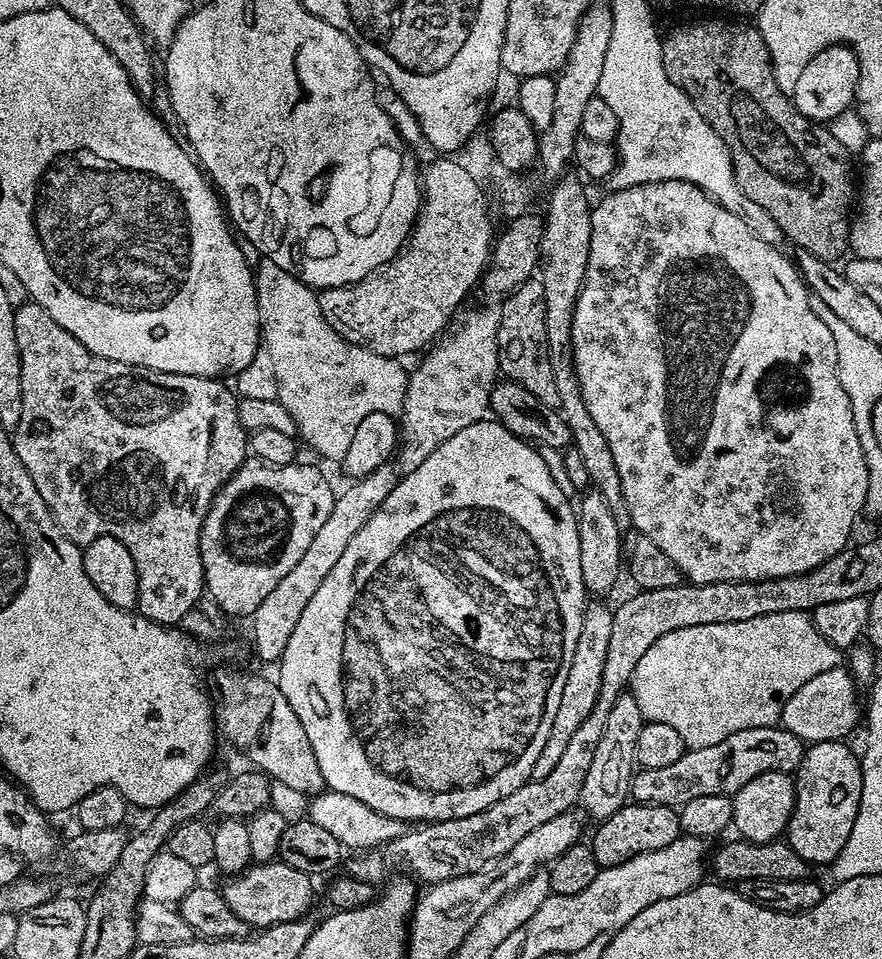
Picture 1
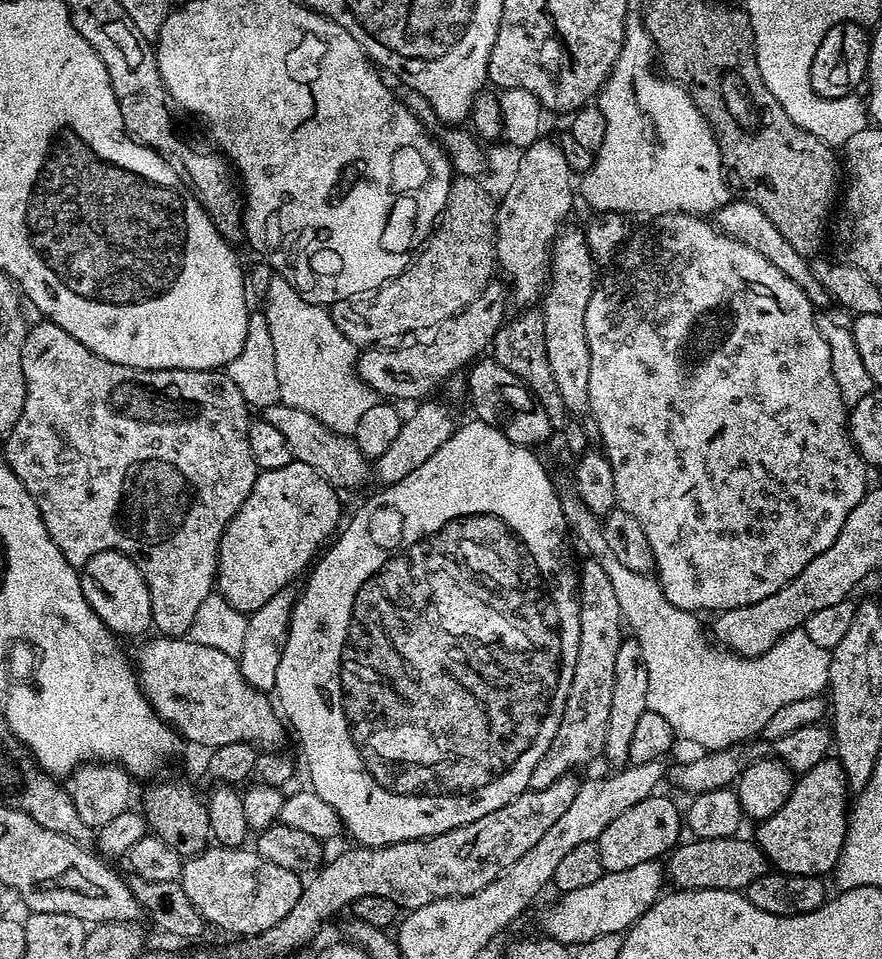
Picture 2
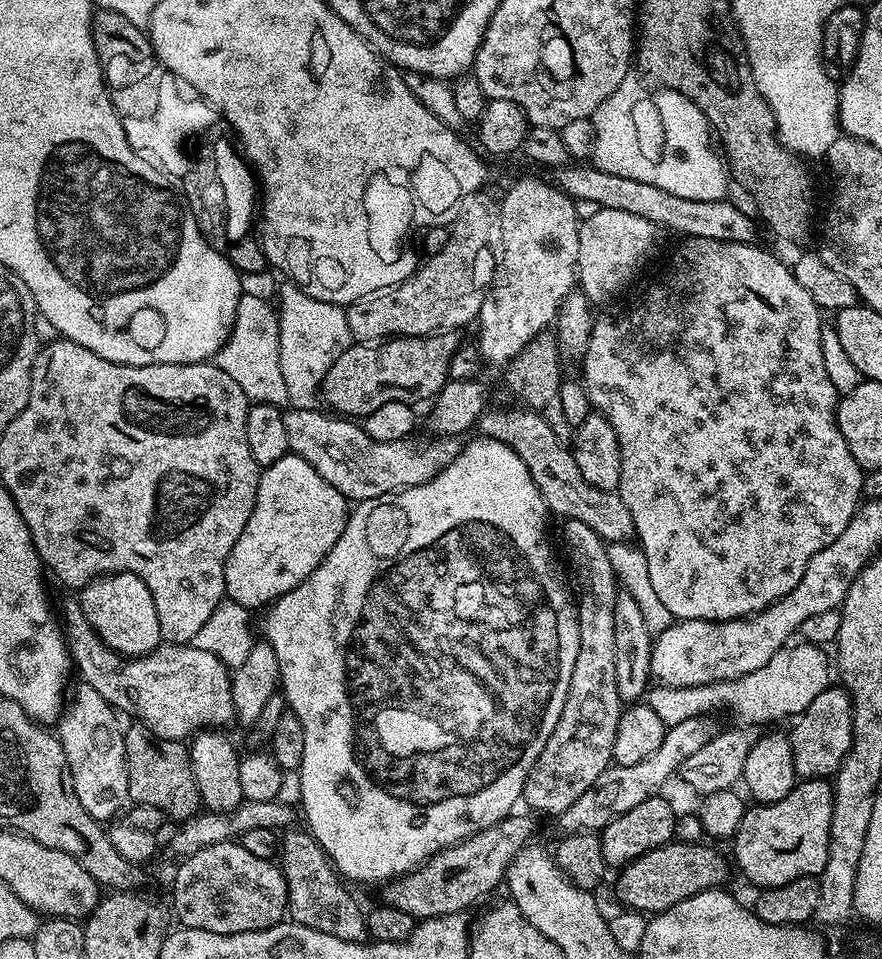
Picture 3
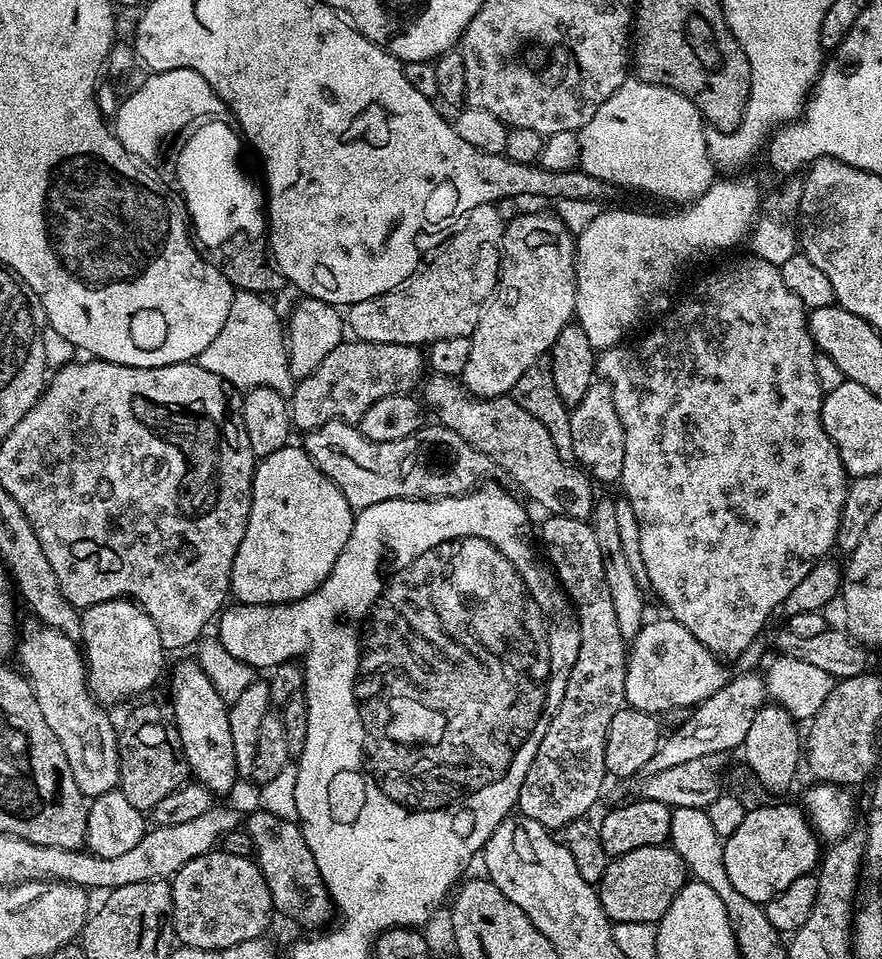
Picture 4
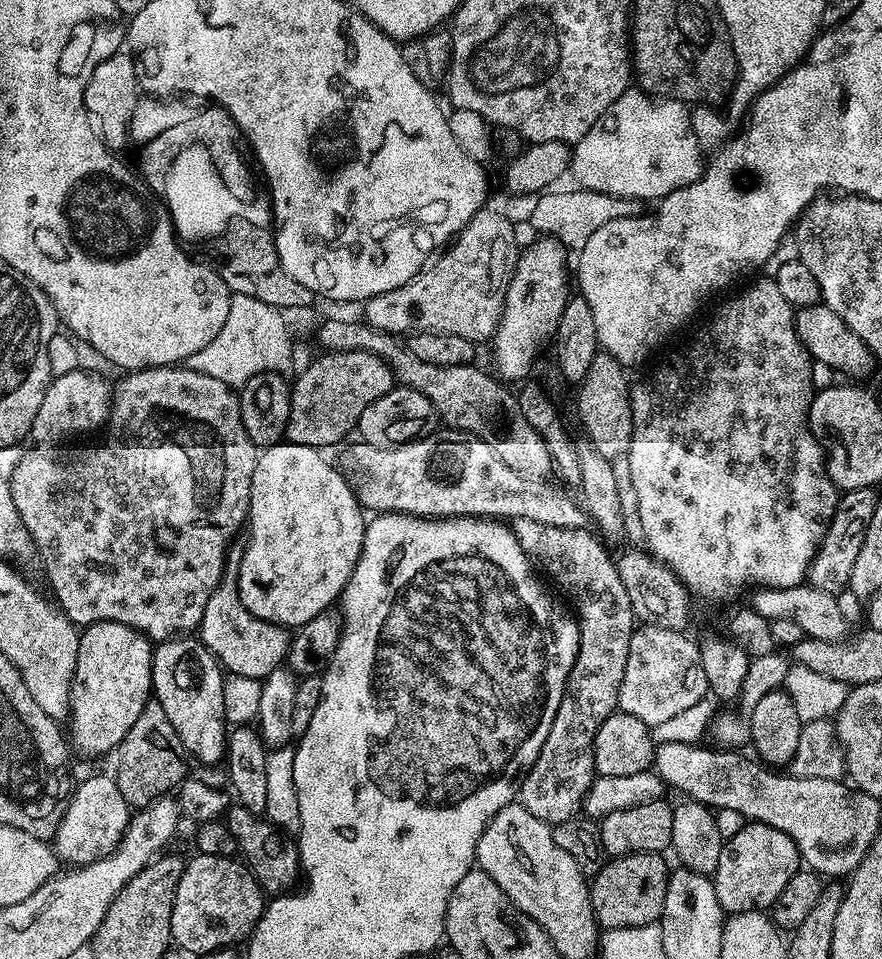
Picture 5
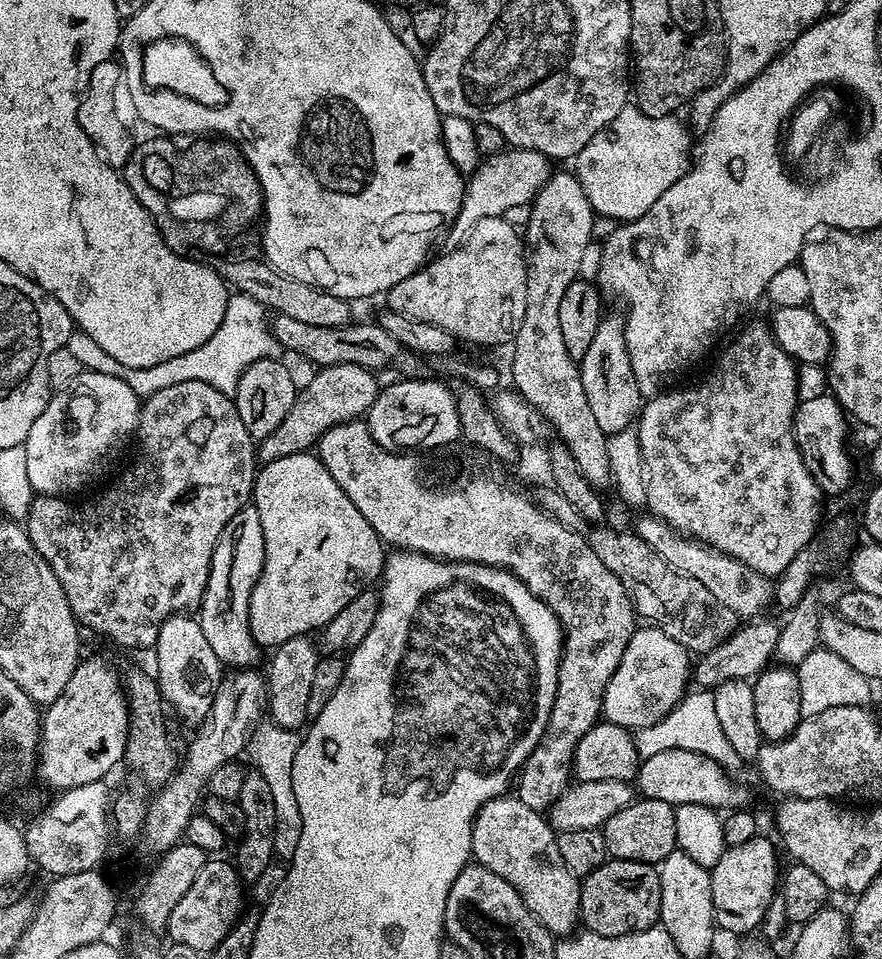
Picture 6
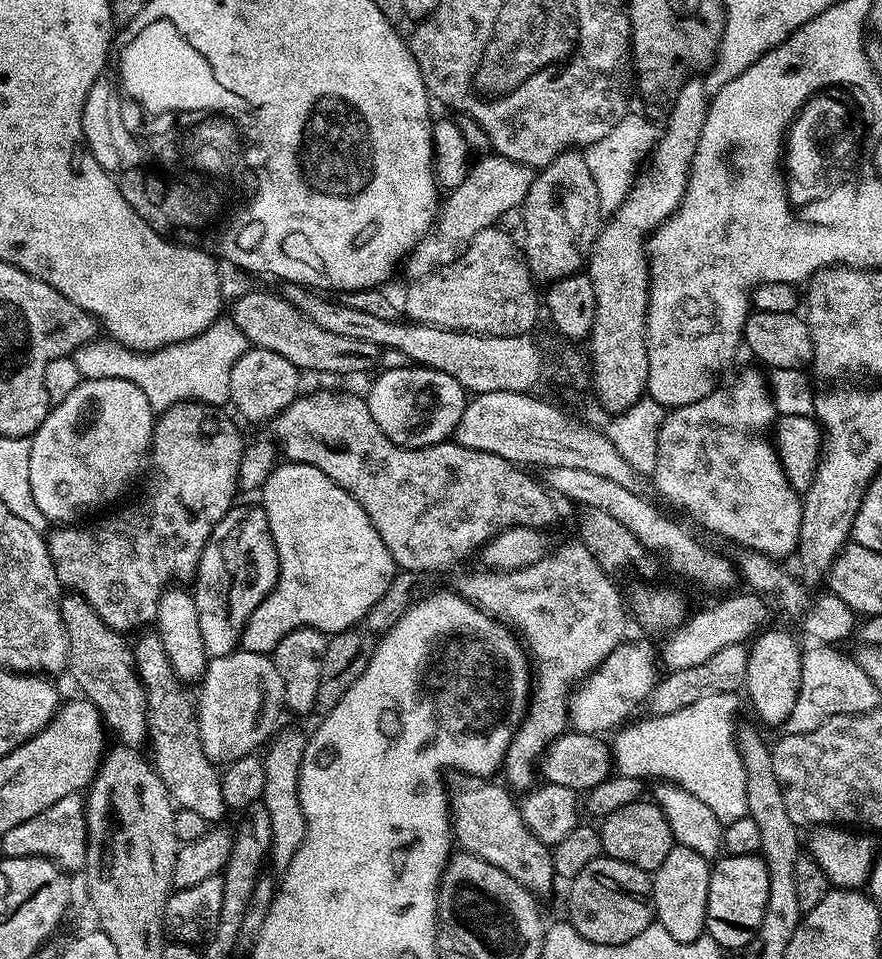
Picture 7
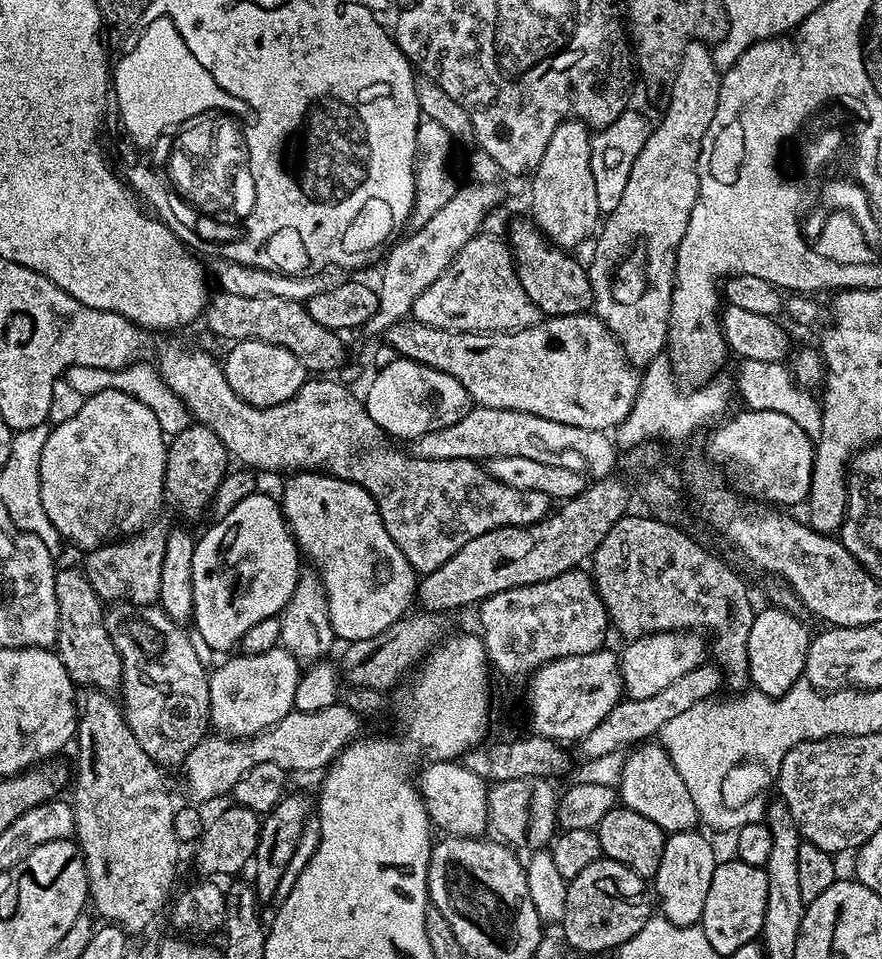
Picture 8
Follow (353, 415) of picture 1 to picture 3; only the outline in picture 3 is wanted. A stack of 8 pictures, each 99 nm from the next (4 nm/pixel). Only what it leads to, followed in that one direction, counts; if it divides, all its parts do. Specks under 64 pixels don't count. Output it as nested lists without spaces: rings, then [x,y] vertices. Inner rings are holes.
[[[284,282],[280,288],[278,315],[278,350],[288,404],[294,408],[316,408],[320,383],[326,378],[330,366],[334,366],[336,359],[354,343],[348,313],[339,304],[315,300],[296,284]]]

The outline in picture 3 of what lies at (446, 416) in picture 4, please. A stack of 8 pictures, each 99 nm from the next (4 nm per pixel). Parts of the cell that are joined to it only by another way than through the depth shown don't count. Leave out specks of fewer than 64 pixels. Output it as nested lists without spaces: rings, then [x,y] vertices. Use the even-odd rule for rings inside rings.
[[[523,406],[515,407],[509,412],[504,408],[496,408],[493,412],[492,409],[485,411],[478,421],[479,435],[488,436],[491,440],[501,440],[506,446],[510,446],[510,450],[514,450],[514,454],[518,454],[518,458],[522,458],[526,470],[530,470],[530,478],[534,478],[534,486],[538,486],[553,517],[564,516],[565,521],[586,522],[586,526],[590,526],[590,530],[594,530],[594,534],[598,534],[601,540],[608,544],[631,541],[636,535],[634,518],[630,510],[626,510],[626,502],[622,502],[619,491],[607,492],[598,490],[596,486],[590,486],[590,482],[582,478],[582,470],[578,470],[578,462],[574,462],[569,445],[560,440],[558,434],[554,434],[554,430],[550,430],[548,423],[536,412],[530,412]]]

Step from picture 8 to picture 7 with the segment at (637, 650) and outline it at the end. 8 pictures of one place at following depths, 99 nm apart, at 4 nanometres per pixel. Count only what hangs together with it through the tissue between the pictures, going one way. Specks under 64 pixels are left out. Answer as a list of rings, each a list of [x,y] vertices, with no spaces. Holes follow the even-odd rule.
[[[729,595],[727,598],[717,599],[720,601],[713,608],[704,608],[701,612],[693,611],[684,623],[671,629],[663,637],[664,645],[658,648],[659,663],[663,667],[665,664],[668,672],[686,670],[690,666],[702,666],[702,662],[706,662],[710,654],[718,654],[718,650],[726,650],[726,646],[751,641],[769,623],[768,608],[761,597],[747,595]],[[728,598],[729,600],[724,600]]]

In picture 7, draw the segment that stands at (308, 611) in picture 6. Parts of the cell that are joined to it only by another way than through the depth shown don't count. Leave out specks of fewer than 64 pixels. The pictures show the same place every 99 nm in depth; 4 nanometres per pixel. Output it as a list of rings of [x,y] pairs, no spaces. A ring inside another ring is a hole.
[[[284,462],[273,468],[264,483],[263,496],[262,507],[278,550],[280,573],[270,595],[250,614],[239,647],[243,651],[272,654],[286,634],[301,628],[302,620],[284,593],[283,584],[288,576],[301,576],[306,587],[328,591],[325,602],[337,604],[344,611],[340,616],[344,624],[336,616],[329,618],[332,630],[341,625],[348,630],[355,629],[363,621],[365,609],[373,608],[386,594],[398,571],[386,542],[382,542],[366,510],[345,488],[309,464]],[[355,572],[364,572],[364,604],[356,597],[356,580],[352,577]]]

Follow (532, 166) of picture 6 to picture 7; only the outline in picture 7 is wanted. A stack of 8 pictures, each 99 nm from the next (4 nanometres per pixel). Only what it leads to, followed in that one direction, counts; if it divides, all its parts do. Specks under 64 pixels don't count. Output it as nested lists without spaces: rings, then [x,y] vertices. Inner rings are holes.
[[[489,154],[477,159],[470,167],[469,172],[462,180],[461,186],[451,189],[443,199],[438,210],[437,222],[432,231],[408,253],[406,257],[406,268],[408,264],[408,280],[415,282],[428,276],[432,272],[437,272],[439,268],[444,268],[450,262],[454,262],[465,252],[468,244],[475,238],[476,234],[482,229],[491,228],[499,223],[506,215],[519,209],[525,200],[526,194],[532,185],[533,169],[524,164],[516,163],[512,159],[506,159],[505,156]]]

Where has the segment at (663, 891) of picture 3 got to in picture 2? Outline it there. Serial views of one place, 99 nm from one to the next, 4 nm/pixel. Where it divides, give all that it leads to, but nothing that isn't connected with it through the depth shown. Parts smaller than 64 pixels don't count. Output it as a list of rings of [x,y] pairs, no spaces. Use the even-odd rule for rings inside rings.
[[[737,834],[730,838],[706,838],[705,840],[692,838],[689,839],[689,844],[677,843],[676,847],[666,857],[667,879],[671,883],[673,880],[676,883],[673,885],[685,892],[690,890],[730,890],[731,892],[747,890],[750,882],[754,882],[754,878],[762,878],[770,871],[770,865],[768,855],[760,849],[755,839],[743,840],[742,837],[743,835]]]

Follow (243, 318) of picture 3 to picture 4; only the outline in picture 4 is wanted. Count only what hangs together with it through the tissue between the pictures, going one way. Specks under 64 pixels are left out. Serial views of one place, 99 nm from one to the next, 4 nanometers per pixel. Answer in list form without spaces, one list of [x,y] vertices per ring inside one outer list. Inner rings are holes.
[[[233,291],[230,314],[226,314],[226,326],[218,330],[218,335],[198,357],[198,362],[210,374],[218,374],[238,390],[269,388],[278,394],[291,397],[296,389],[296,381],[290,374],[286,328],[282,316],[272,309],[270,299],[252,292]]]

